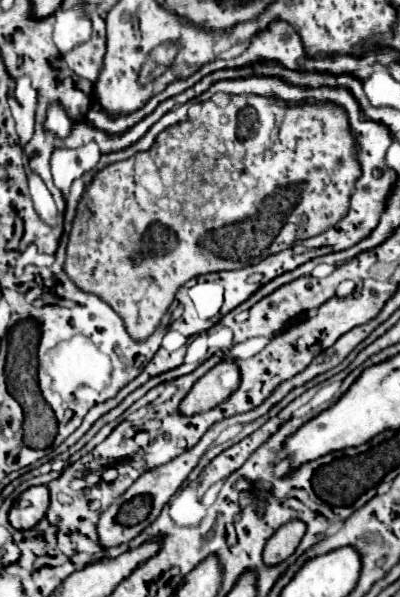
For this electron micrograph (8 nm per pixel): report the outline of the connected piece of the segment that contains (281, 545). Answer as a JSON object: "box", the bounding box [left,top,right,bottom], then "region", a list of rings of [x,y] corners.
{"box":[264,520,306,564],"region":[[[290,520],[284,526],[280,526],[272,534],[272,538],[266,542],[264,562],[276,564],[276,562],[286,560],[296,550],[296,546],[300,544],[304,532],[306,532],[306,524],[302,520]]]}

